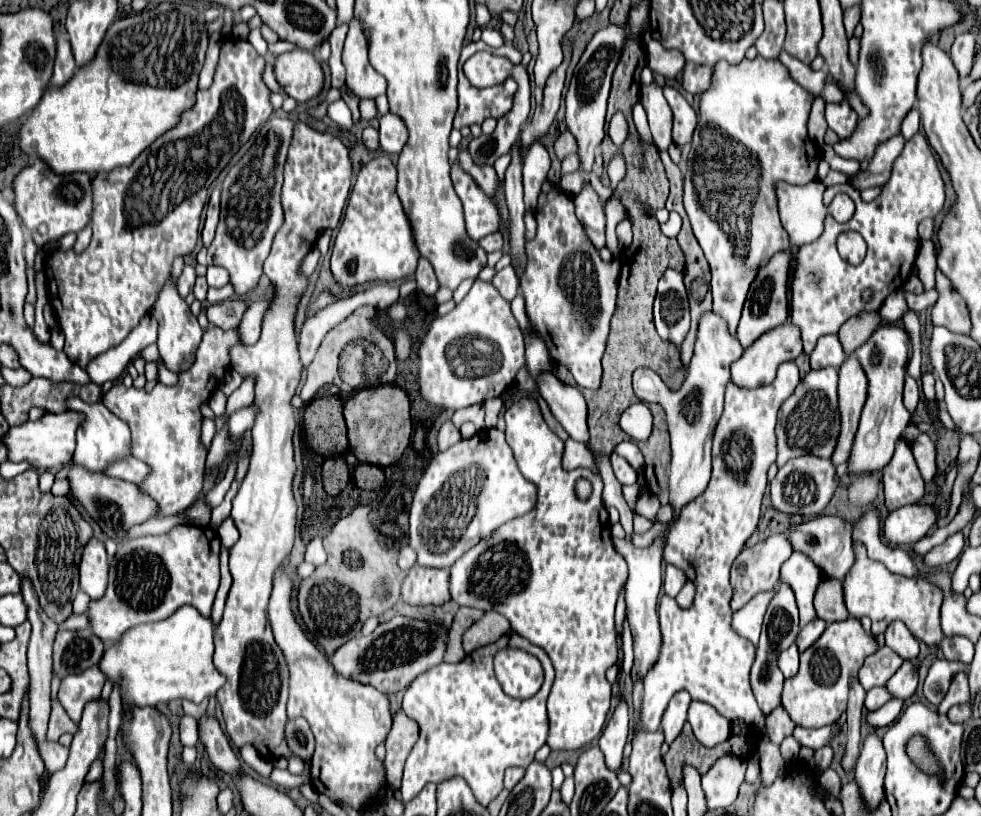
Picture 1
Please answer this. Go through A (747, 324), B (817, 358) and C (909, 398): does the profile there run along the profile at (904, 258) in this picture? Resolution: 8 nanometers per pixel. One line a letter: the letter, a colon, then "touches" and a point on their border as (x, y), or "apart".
A: touches (788, 291)
B: touches (818, 338)
C: apart

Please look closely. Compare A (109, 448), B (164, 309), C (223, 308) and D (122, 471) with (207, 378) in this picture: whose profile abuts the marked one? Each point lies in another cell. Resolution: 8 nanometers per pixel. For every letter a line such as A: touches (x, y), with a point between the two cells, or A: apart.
A: touches (122, 419)
B: touches (194, 356)
C: touches (224, 328)
D: touches (144, 463)

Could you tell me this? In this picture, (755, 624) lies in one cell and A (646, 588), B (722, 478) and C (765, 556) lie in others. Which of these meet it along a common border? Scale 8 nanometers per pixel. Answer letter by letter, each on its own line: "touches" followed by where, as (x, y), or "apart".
A: apart
B: touches (738, 632)
C: touches (752, 597)

